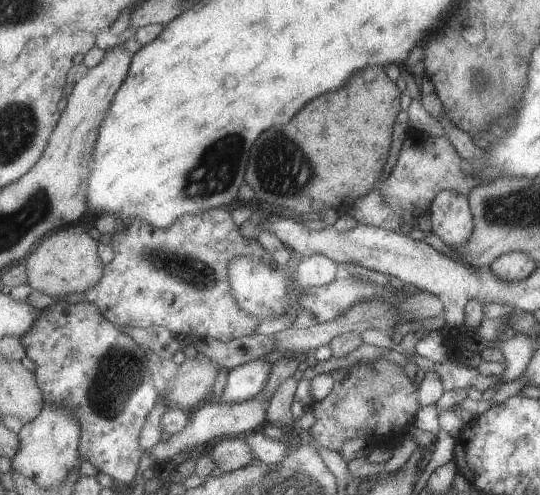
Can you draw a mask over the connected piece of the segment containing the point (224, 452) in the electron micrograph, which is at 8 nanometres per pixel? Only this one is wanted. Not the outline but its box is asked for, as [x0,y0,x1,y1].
[211,437,259,472]

